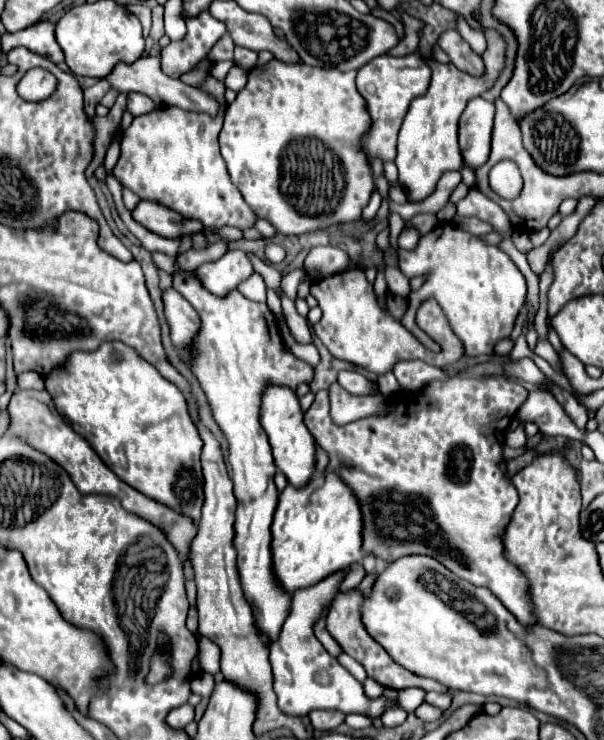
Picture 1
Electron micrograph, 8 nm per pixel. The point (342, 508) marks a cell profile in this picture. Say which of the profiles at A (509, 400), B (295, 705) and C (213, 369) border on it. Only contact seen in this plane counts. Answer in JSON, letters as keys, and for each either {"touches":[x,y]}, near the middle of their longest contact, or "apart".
{"A":{"touches":[357,503]},"B":{"touches":[316,583]},"C":{"touches":[271,552]}}

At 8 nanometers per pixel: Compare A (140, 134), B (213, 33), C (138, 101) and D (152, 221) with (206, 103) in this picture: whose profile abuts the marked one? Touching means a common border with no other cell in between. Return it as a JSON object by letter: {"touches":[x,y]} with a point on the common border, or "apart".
{"A":{"touches":[191,111]},"B":{"touches":[166,72]},"C":{"touches":[146,95]},"D":"apart"}

